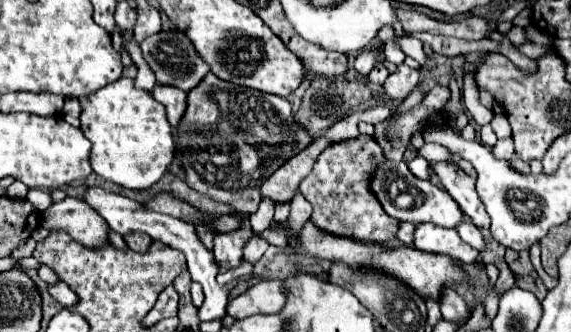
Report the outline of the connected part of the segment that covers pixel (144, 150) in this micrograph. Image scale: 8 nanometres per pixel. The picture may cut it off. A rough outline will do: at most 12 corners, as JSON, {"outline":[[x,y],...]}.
{"outline":[[135,81],[79,99],[91,167],[127,189],[175,157],[163,105]]}

